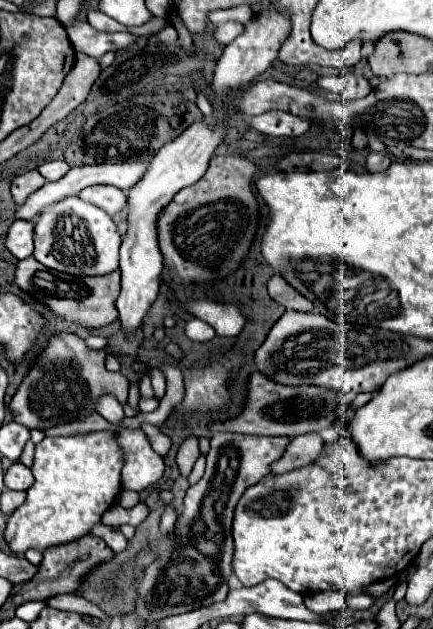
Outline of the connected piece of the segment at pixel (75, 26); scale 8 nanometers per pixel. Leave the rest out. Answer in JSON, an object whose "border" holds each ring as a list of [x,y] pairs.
{"border":[[[75,21],[67,25],[67,33],[71,43],[77,51],[89,53],[91,57],[101,57],[107,51],[119,51],[127,45],[133,45],[139,41],[137,35],[123,31],[123,33],[99,33],[95,31],[87,21]]]}

